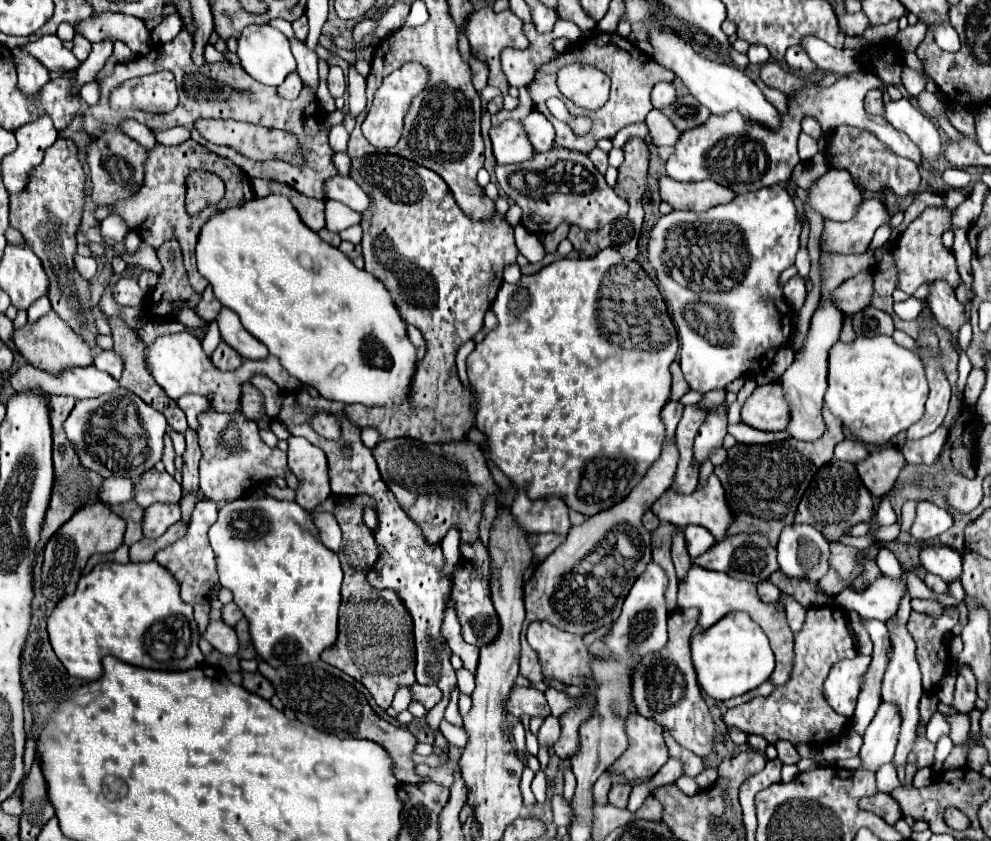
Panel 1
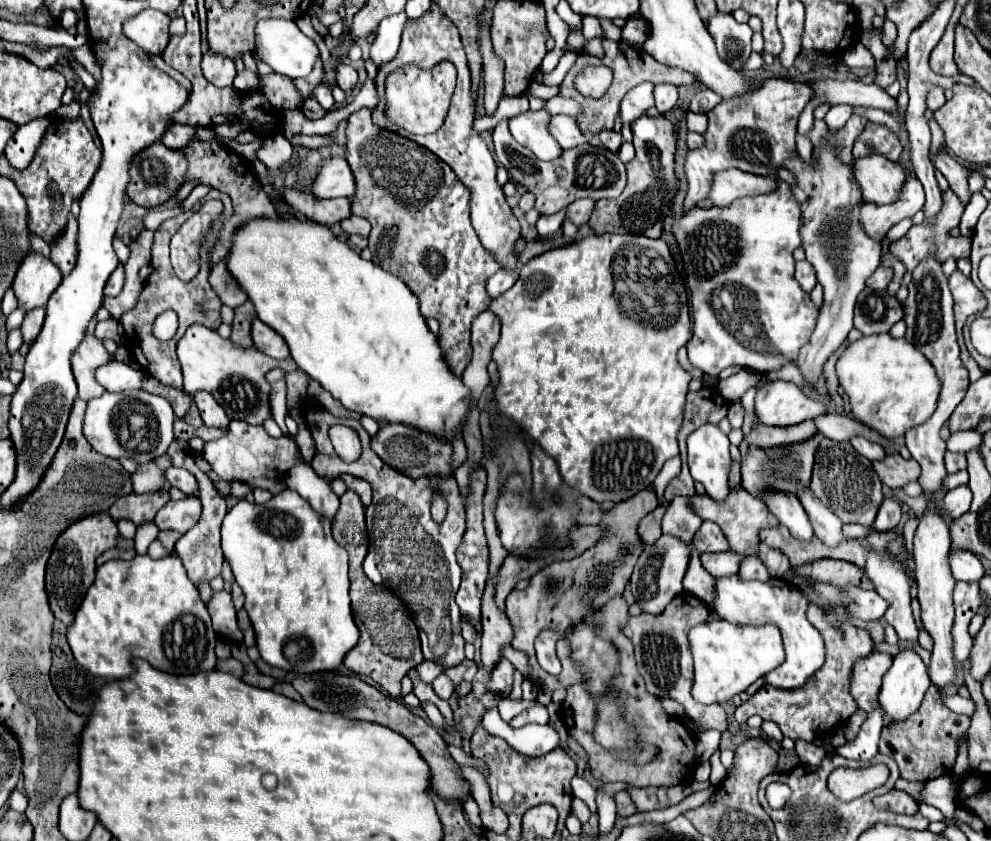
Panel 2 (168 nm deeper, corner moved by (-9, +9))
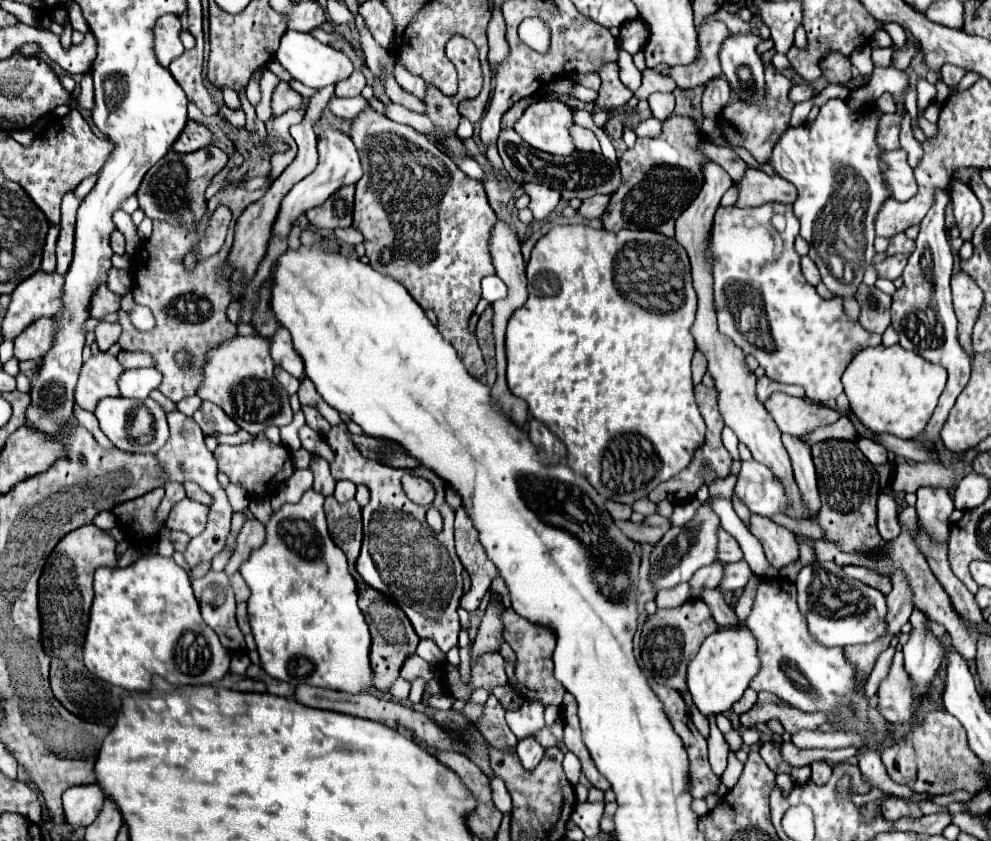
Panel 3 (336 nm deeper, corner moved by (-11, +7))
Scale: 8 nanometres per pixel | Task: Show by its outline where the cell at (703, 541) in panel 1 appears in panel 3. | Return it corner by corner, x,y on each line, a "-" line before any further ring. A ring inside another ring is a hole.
719,528
719,536
717,536
717,558
723,564
737,562
743,558
743,552
741,552
737,540
729,532
725,532
723,528

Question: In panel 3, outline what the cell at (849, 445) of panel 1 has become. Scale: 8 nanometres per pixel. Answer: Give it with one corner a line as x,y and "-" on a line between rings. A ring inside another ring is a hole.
859,438
857,442
857,448
867,456
867,460
871,462
871,464
885,464
887,462
887,450
883,448
883,446
879,446
877,442
873,442
873,440
869,440
869,438

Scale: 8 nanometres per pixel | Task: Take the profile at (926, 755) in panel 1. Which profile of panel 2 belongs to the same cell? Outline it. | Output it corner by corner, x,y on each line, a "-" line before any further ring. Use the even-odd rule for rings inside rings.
929,688
921,708
901,722
891,722
881,732
879,752
891,756
903,780
911,782
927,782
943,774
951,774
957,758
957,740
967,734
969,716
961,716
951,712
941,704
941,692
937,688

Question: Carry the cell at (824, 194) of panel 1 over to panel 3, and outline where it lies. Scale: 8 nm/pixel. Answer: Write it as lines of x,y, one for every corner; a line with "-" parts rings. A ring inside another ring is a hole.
903,150
883,152
883,164
887,166
883,172
883,182
891,192
891,198
905,202
917,194
917,182
913,178
913,168
907,164
907,154

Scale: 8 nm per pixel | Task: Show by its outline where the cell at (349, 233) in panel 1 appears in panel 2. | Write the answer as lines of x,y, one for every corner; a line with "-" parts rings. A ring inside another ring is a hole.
351,216
351,218
343,220
343,222
341,222
341,228
343,228
343,232
349,234
349,236
351,236
351,234
369,236
369,230
371,230
369,222
365,222
365,218
359,218
359,216

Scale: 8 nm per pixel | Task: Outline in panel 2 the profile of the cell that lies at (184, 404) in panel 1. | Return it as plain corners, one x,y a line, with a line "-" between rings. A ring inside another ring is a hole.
197,392
193,394
193,400
197,402
199,414
203,418
205,426
217,426
217,428
227,428
229,426
229,416
225,410
217,404
217,400
209,392

